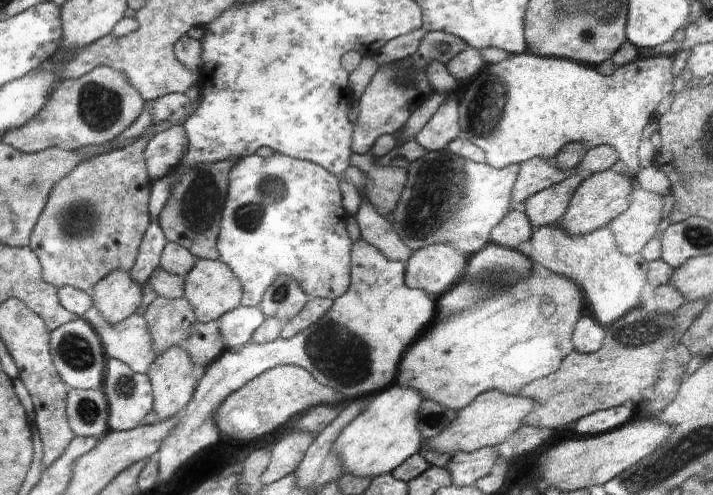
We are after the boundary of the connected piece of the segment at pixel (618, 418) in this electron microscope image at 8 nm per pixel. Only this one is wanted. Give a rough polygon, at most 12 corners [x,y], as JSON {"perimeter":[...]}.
{"perimeter":[[631,405],[596,412],[577,419],[573,430],[582,437],[626,424]]}

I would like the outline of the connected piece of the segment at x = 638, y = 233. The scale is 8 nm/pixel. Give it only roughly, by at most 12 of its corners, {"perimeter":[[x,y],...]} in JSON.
{"perimeter":[[637,185],[607,224],[624,254],[640,253],[662,220],[662,196]]}

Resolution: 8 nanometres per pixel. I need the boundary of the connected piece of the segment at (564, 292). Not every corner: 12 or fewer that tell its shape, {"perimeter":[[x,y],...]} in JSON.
{"perimeter":[[558,273],[472,304],[404,356],[400,386],[461,410],[572,352]]}

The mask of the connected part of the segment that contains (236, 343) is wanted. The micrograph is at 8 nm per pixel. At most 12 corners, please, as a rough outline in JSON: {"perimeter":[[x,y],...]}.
{"perimeter":[[240,305],[218,322],[228,348],[254,339],[266,322],[259,307]]}

